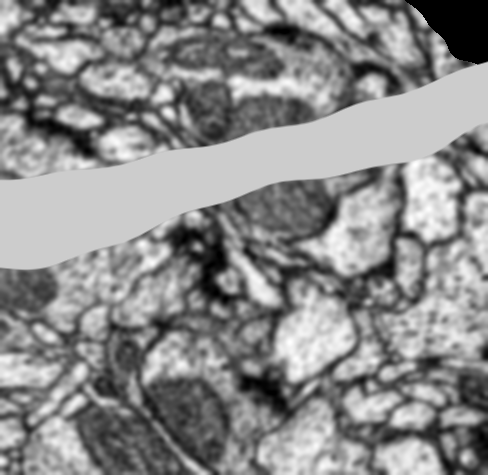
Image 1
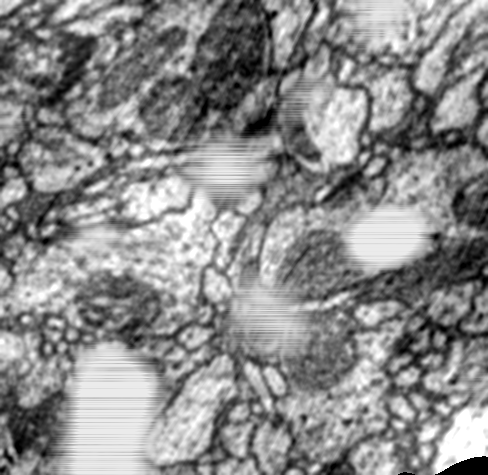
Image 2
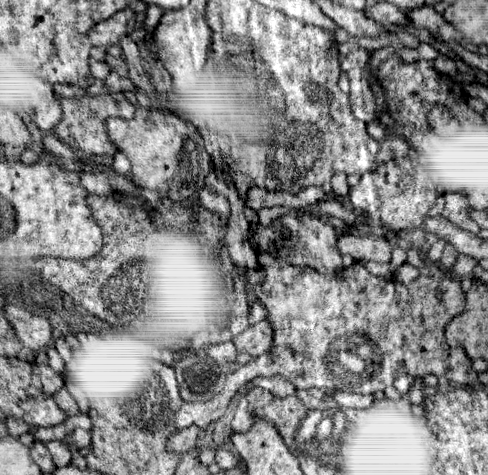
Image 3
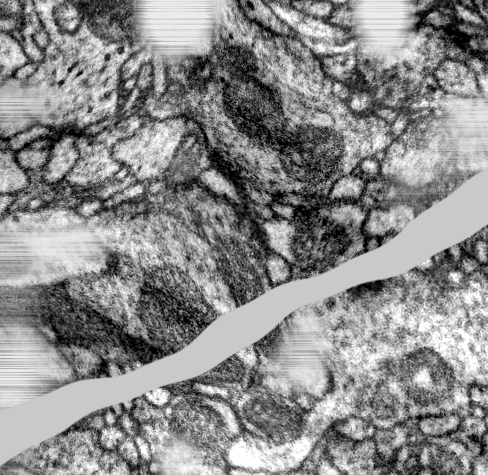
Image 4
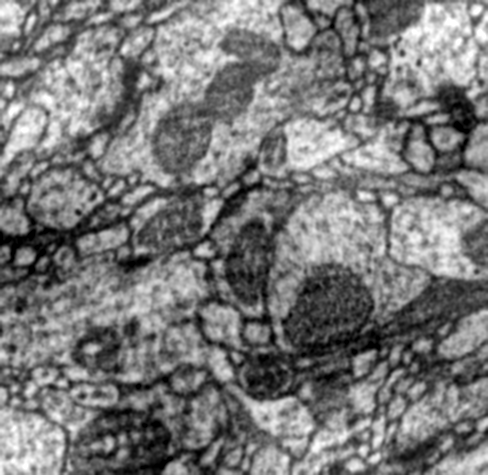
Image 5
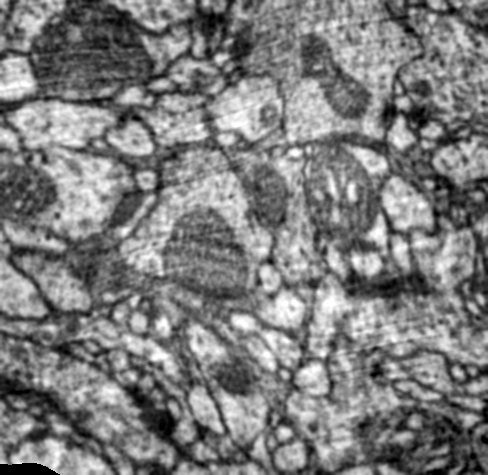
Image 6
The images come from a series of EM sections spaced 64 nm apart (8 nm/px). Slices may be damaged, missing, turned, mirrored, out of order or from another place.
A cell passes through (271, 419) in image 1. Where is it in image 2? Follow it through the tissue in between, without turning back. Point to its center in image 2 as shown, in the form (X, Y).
(304, 253)

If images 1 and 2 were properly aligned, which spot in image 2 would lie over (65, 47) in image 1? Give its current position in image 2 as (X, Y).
(7, 187)

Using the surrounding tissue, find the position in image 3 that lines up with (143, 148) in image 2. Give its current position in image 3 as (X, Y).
(316, 188)

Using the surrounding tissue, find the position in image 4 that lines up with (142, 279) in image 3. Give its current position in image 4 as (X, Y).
(175, 293)

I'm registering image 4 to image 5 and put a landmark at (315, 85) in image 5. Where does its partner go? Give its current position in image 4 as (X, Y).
(178, 83)

